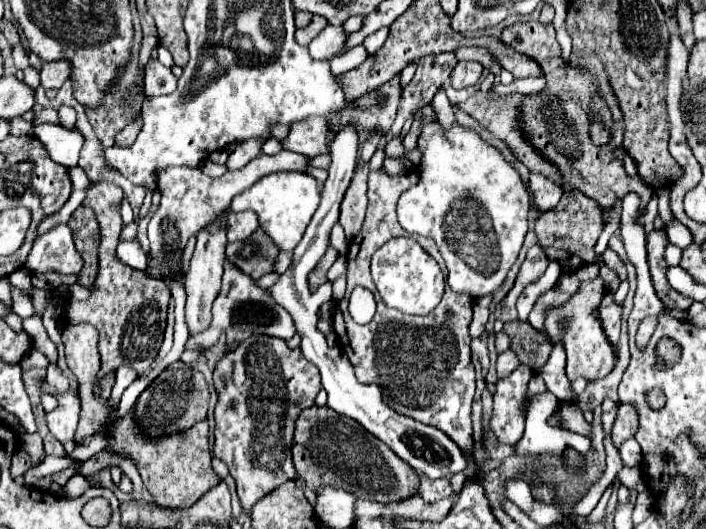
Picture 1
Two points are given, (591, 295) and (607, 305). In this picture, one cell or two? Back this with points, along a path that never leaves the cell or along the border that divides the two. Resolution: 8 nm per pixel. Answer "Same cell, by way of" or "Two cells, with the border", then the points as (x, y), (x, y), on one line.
Two cells, with the border (606, 291), (596, 311), (596, 315), (598, 315), (599, 320), (602, 322), (603, 332), (610, 339), (612, 347), (617, 350)

